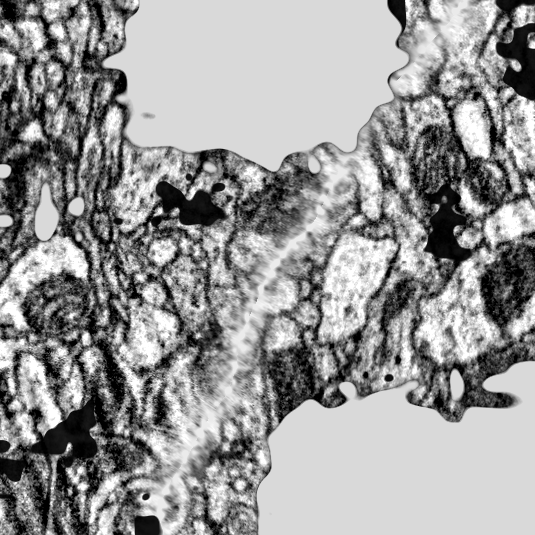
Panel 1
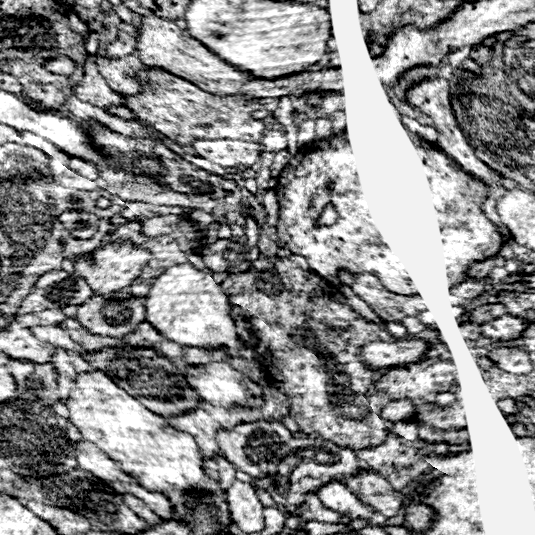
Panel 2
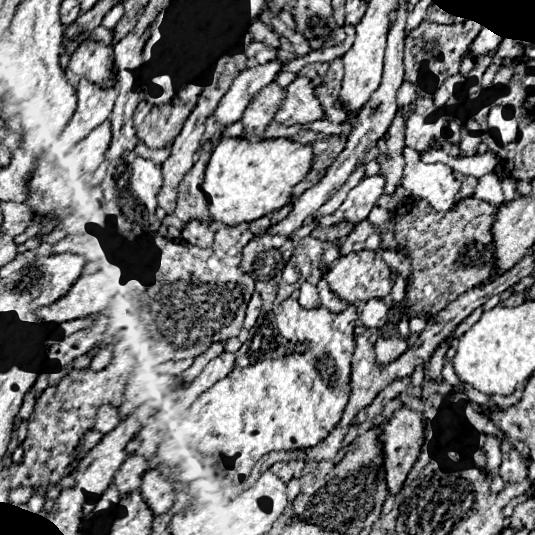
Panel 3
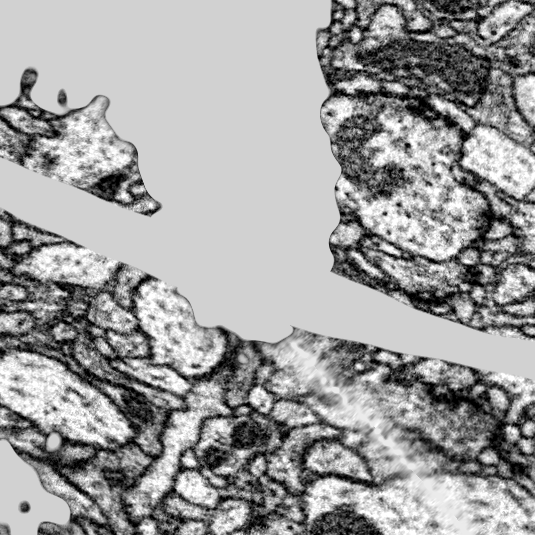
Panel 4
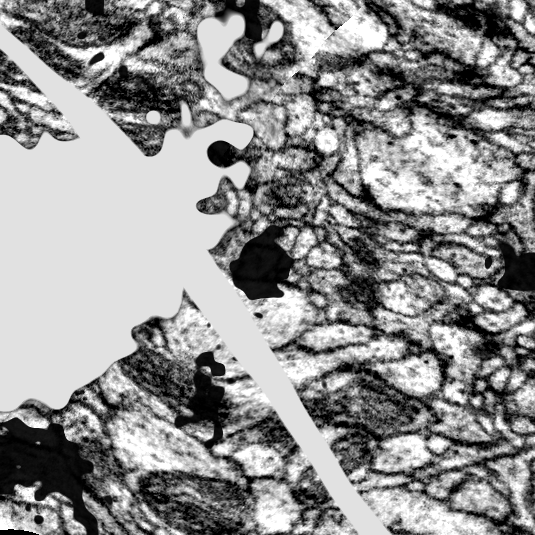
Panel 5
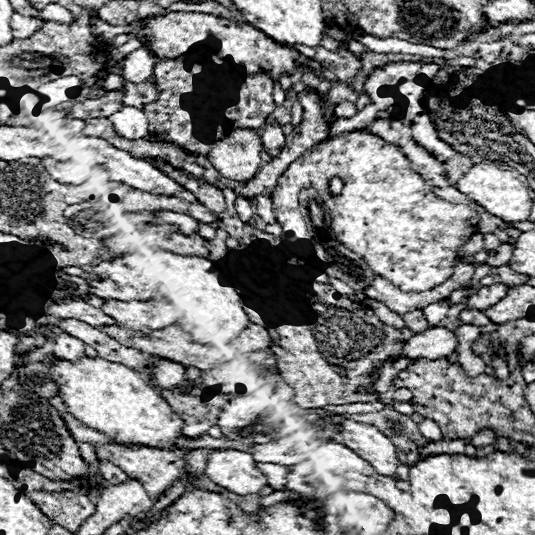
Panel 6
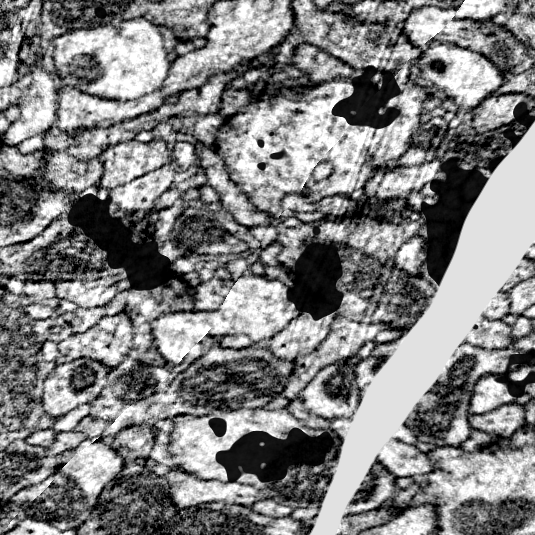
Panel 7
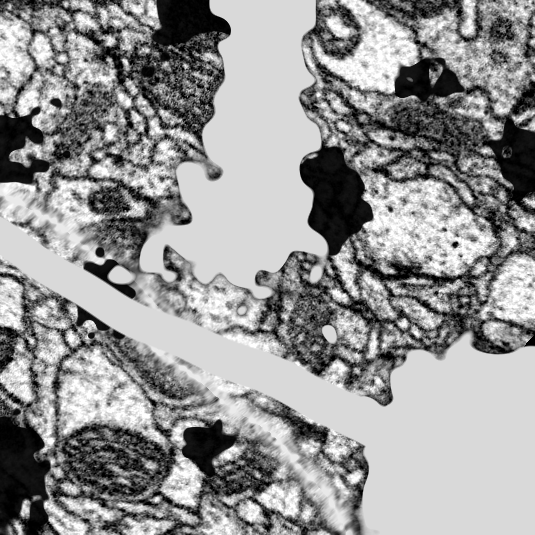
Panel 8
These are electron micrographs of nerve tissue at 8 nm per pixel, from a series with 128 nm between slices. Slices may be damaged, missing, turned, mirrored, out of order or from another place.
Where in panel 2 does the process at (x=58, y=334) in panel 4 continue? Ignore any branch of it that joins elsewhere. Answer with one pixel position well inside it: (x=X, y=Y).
(x=66, y=373)

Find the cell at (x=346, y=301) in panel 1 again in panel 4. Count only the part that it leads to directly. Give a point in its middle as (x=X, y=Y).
(x=176, y=322)

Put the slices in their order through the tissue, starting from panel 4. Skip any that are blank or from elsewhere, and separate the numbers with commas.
4, 3, 6, 2, 7, 8, 5, 1

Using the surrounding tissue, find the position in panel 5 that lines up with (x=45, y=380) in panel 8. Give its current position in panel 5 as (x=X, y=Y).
(x=84, y=431)

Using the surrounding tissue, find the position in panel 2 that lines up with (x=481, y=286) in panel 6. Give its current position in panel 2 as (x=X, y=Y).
(x=496, y=302)

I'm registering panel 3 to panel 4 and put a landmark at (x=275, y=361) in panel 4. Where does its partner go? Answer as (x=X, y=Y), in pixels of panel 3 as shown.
(x=211, y=257)

